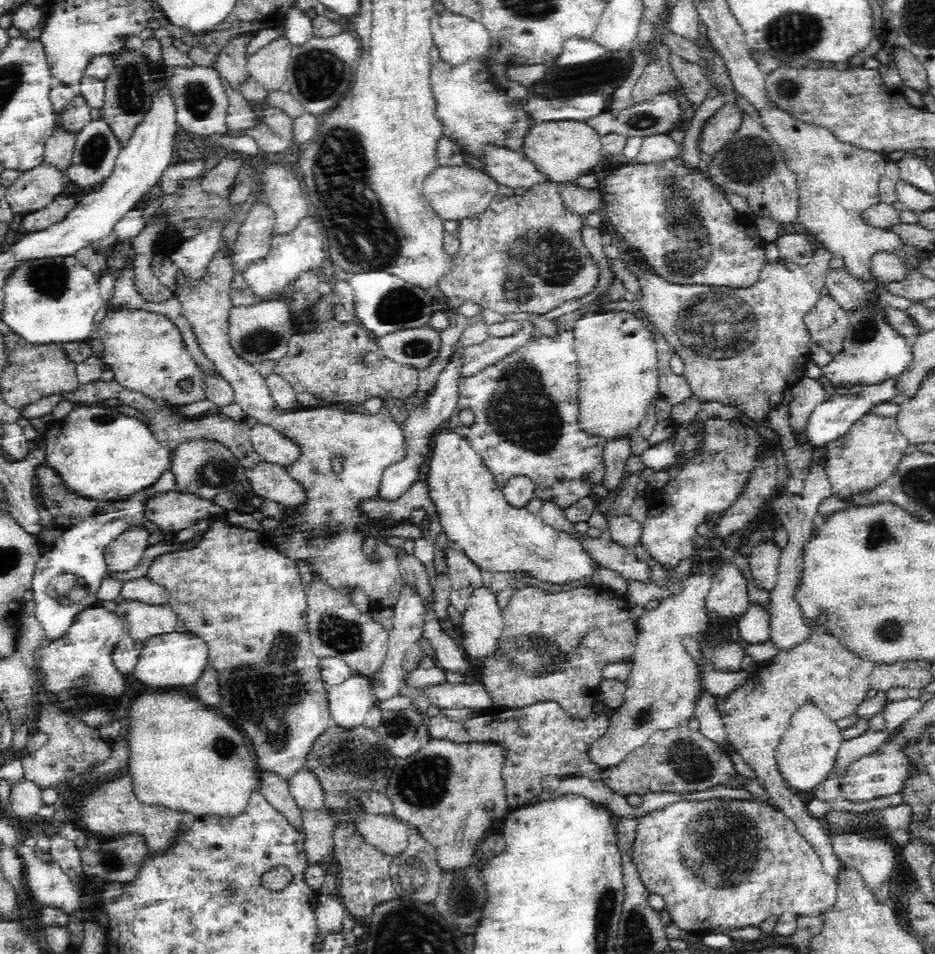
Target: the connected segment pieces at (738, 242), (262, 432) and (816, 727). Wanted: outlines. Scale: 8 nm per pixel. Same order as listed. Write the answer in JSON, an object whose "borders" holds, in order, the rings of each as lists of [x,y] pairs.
{"borders":[[[[680,154],[670,158],[660,159],[659,161],[624,163],[620,165],[619,168],[612,170],[612,172],[602,180],[601,194],[604,199],[606,218],[608,218],[610,224],[614,226],[614,230],[620,232],[620,234],[622,234],[621,237],[625,239],[630,246],[636,248],[636,252],[644,257],[644,260],[652,267],[652,270],[656,272],[658,277],[662,277],[668,282],[681,285],[720,286],[731,289],[746,288],[747,286],[752,286],[754,282],[758,280],[759,272],[767,263],[764,249],[767,242],[757,234],[753,219],[741,215],[740,212],[736,212],[736,210],[732,208],[730,200],[726,198],[727,192],[720,186],[717,186],[717,184],[714,184],[714,181],[710,179],[705,164],[688,166],[688,164],[684,162],[684,158],[680,157]]],[[[256,423],[251,428],[250,440],[262,461],[285,467],[297,457],[297,448],[271,426]]],[[[812,703],[794,711],[775,750],[779,773],[793,791],[812,791],[820,784],[835,762],[841,744],[840,732],[836,723]]]]}

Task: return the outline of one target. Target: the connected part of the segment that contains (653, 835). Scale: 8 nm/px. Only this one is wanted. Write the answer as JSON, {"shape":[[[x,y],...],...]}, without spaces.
{"shape":[[[684,799],[647,812],[637,820],[634,861],[639,877],[650,893],[658,892],[664,897],[665,910],[680,930],[703,934],[714,926],[758,927],[771,914],[790,911],[818,915],[835,901],[835,878],[824,871],[822,855],[814,841],[773,802]]]}

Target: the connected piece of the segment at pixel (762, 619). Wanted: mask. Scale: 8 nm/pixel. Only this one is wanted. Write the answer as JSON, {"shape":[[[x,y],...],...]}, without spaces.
{"shape":[[[748,605],[737,628],[741,639],[748,643],[772,644],[770,614],[760,606]]]}

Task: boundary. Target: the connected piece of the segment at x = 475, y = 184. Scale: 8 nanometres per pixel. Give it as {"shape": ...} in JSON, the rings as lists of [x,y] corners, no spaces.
{"shape":[[[467,163],[460,166],[439,165],[423,182],[423,193],[440,219],[458,222],[485,212],[498,195],[498,183]]]}

